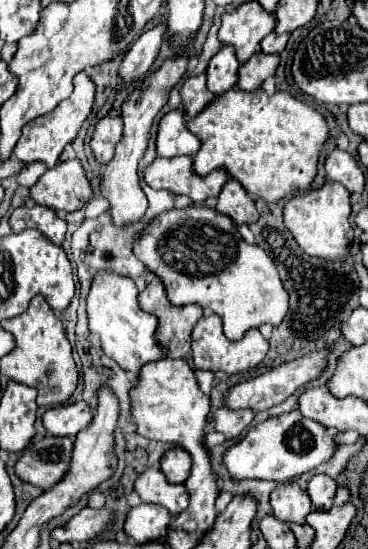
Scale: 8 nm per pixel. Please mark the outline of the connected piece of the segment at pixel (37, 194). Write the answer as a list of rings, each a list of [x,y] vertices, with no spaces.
[[[70,159],[48,169],[36,185],[30,187],[30,197],[38,205],[50,207],[58,213],[72,213],[90,201],[92,187],[86,179],[82,163],[78,159]]]

